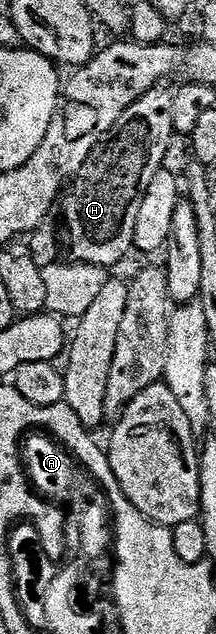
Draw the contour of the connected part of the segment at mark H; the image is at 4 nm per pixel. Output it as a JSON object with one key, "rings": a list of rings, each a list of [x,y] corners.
{"rings":[[[157,86],[150,89],[145,96],[138,98],[138,102],[134,102],[134,106],[130,106],[130,110],[126,110],[126,114],[122,114],[122,118],[118,118],[118,122],[109,130],[104,139],[90,154],[90,158],[86,158],[86,162],[82,166],[82,170],[78,170],[72,177],[66,188],[64,200],[64,212],[62,211],[62,220],[66,225],[66,240],[72,243],[72,252],[77,261],[82,264],[97,264],[105,270],[111,269],[111,264],[116,264],[123,258],[127,252],[133,251],[132,243],[134,242],[134,225],[138,223],[138,210],[142,210],[142,198],[146,198],[146,190],[153,180],[154,174],[158,174],[165,167],[164,159],[168,156],[168,147],[172,144],[174,133],[172,131],[172,92],[164,86]]]}

